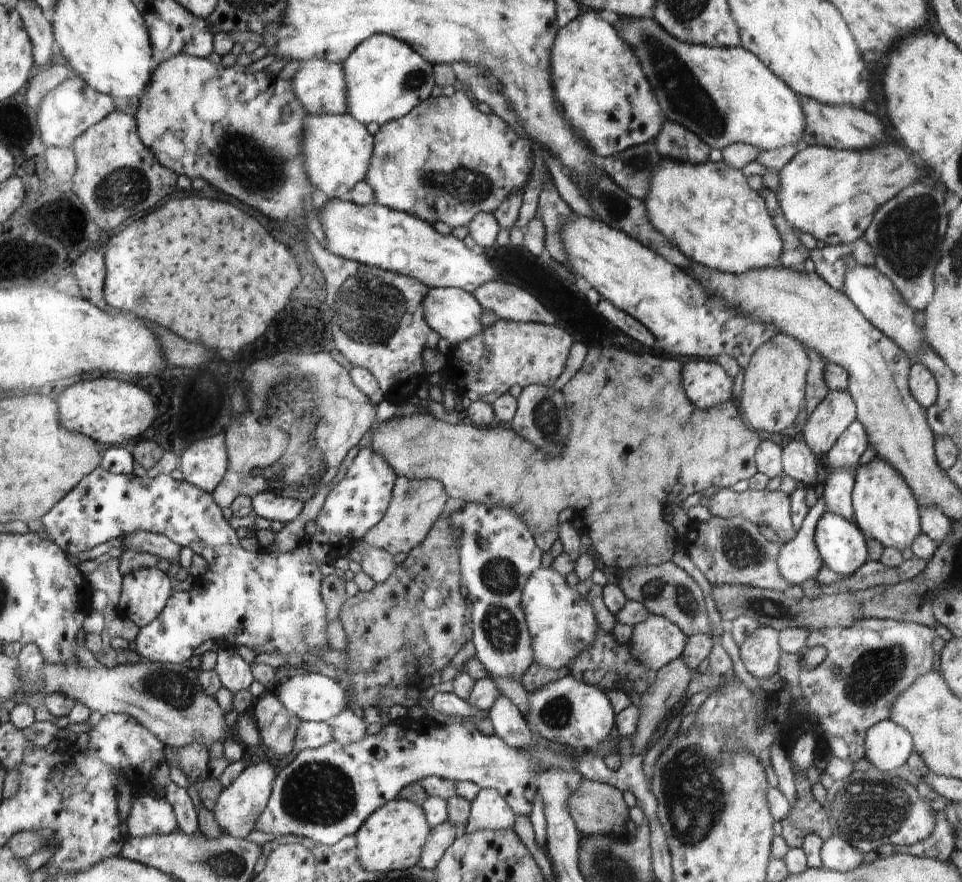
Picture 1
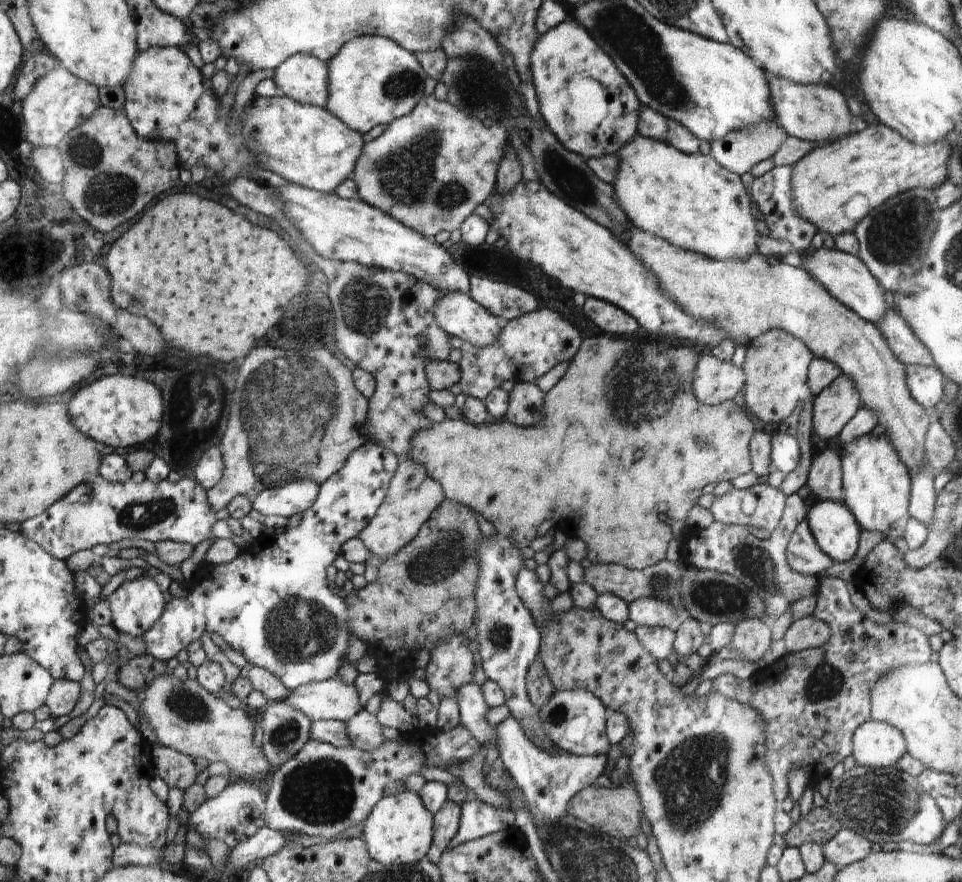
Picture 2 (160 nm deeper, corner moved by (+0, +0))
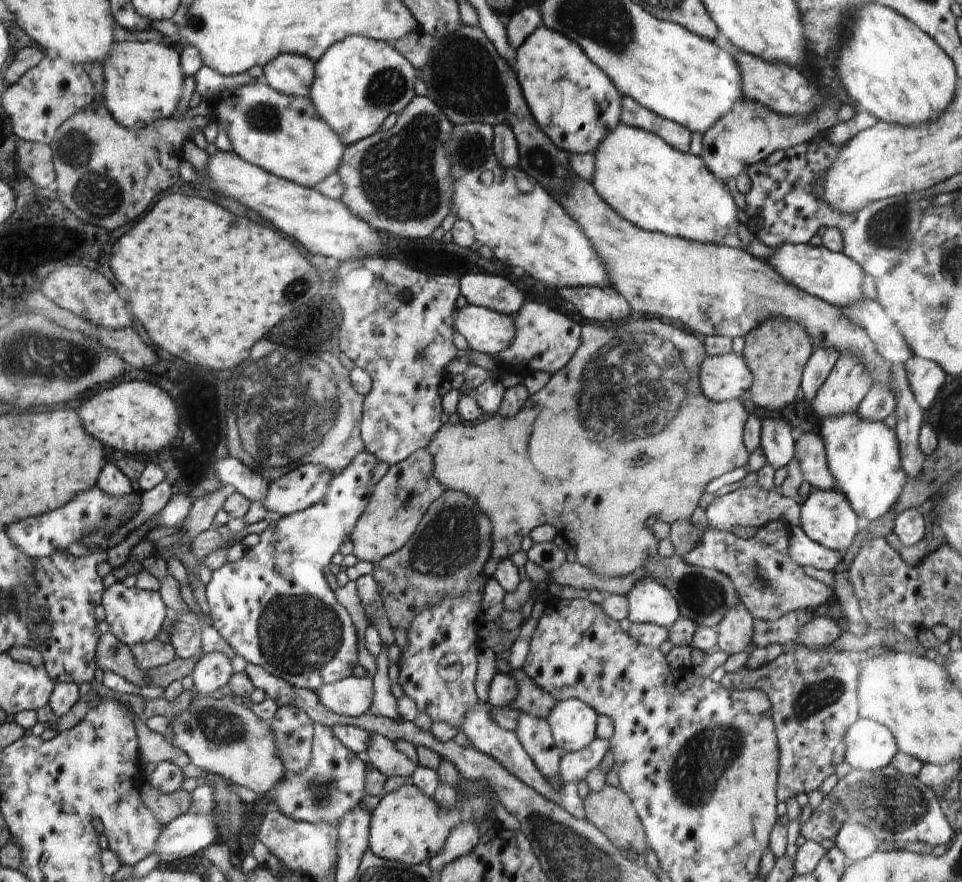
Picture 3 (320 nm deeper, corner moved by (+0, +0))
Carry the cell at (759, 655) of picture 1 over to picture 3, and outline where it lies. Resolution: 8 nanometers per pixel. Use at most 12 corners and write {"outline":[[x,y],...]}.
{"outline":[[741,603],[716,628],[728,656],[754,647],[754,618]]}

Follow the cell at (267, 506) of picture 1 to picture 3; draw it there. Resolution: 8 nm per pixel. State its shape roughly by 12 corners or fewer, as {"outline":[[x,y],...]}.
{"outline":[[302,463],[270,482],[263,504],[276,517],[325,498],[328,467]]}

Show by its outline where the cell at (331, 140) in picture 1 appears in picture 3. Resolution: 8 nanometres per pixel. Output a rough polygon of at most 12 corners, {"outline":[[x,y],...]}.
{"outline":[[257,81],[212,103],[232,150],[313,188],[345,154],[308,97]]}

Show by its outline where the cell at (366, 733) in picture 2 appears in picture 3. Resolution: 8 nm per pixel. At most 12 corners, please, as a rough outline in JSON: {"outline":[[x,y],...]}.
{"outline":[[370,733],[364,756],[388,779],[412,777],[412,762],[392,741]]}

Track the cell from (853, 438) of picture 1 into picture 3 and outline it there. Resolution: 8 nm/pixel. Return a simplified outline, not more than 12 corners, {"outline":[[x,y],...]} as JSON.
{"outline":[[876,384],[856,412],[882,422],[895,412],[893,390]]}

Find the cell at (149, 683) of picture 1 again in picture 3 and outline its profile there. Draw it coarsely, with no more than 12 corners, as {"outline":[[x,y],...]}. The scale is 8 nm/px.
{"outline":[[231,693],[172,715],[191,764],[258,795],[288,775],[269,722]]}

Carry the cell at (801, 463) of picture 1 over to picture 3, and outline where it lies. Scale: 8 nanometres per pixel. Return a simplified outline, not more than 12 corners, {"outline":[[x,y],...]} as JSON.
{"outline":[[761,422],[760,448],[775,470],[796,456],[791,425]]}

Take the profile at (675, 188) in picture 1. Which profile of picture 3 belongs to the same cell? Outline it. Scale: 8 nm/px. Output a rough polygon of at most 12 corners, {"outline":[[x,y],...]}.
{"outline":[[618,124],[597,194],[641,230],[717,244],[736,204],[702,156]]}

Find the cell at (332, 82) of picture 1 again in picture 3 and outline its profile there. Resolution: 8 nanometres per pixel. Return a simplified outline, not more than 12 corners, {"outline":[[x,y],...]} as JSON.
{"outline":[[280,54],[263,67],[274,90],[308,97],[315,63]]}

